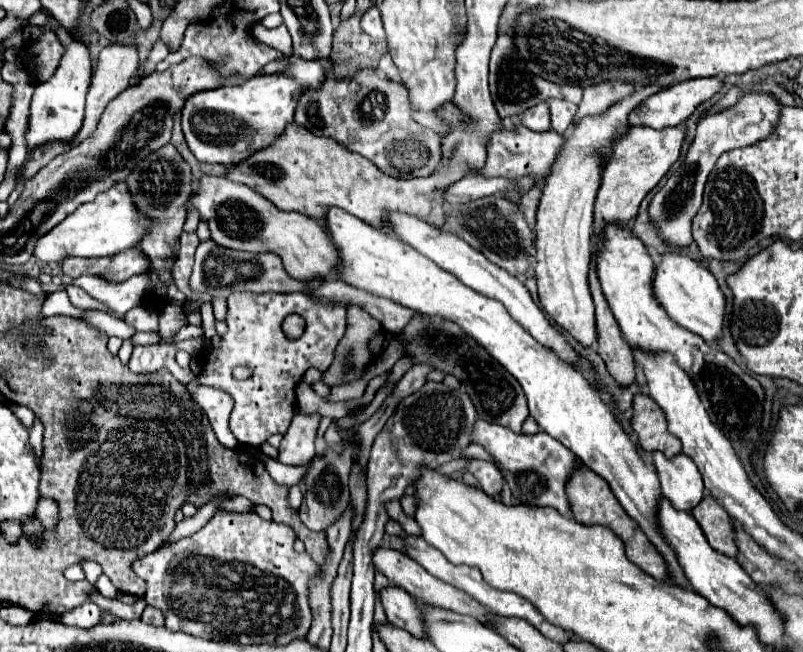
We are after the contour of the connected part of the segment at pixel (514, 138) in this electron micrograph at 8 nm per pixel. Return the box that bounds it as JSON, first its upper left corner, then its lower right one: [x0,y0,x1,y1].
[481,127,563,185]

